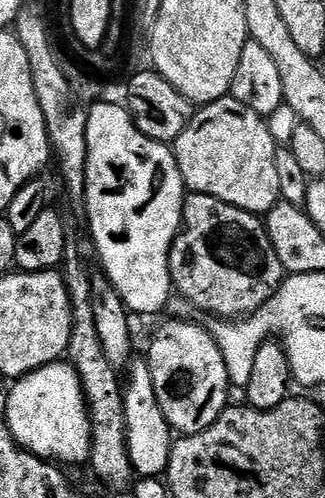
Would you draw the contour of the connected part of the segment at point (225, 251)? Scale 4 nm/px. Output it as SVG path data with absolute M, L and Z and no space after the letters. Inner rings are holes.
M195 193L189 194L184 201L184 221L180 228L179 235L176 236L172 243L172 251L168 255L168 264L172 270L172 285L177 292L181 291L194 306L200 311L209 311L210 314L216 315L212 317L219 317L224 321L236 321L241 317L256 314L260 308L265 307L269 301L276 296L277 291L280 290L280 284L286 278L286 272L279 260L278 253L275 252L274 245L271 243L271 238L268 236L268 231L265 227L265 220L259 215L252 215L249 211L238 209L234 205L230 205L226 201L222 201L213 195L198 195Z

